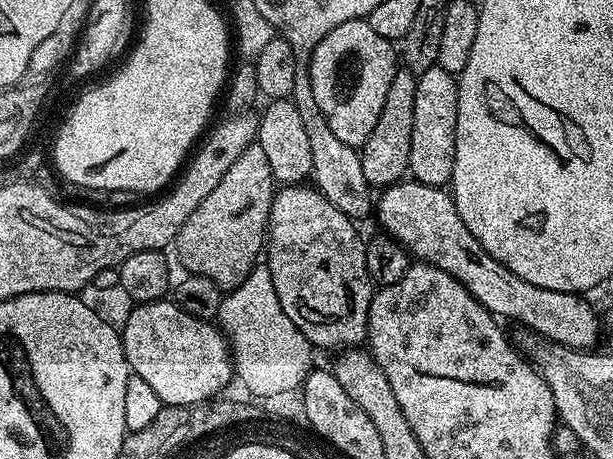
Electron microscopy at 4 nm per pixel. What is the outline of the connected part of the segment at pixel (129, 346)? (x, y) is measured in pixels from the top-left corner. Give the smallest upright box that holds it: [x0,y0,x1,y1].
[122,299,234,406]

